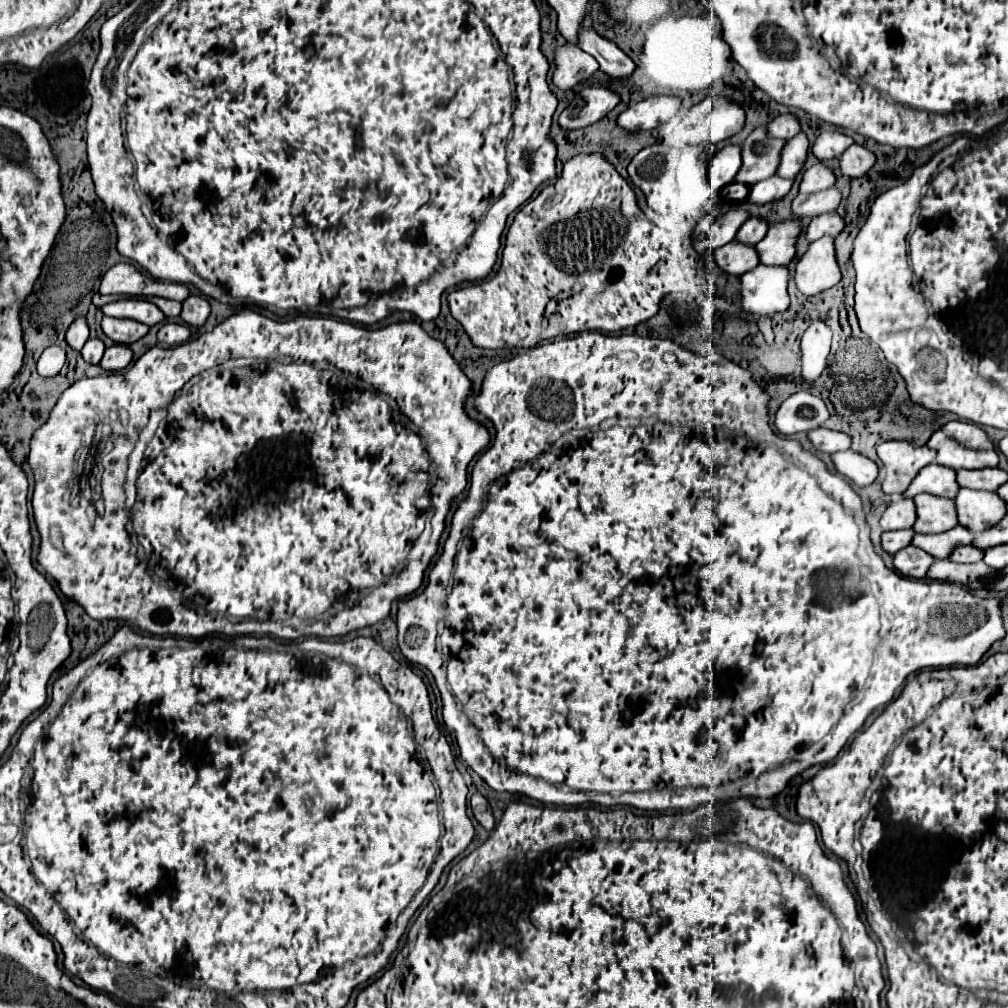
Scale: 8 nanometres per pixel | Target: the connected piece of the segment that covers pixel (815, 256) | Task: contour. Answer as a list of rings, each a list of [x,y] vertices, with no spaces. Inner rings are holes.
[[[822,237],[810,243],[808,251],[796,263],[796,287],[802,295],[818,295],[840,281],[840,269],[834,257],[834,239]]]

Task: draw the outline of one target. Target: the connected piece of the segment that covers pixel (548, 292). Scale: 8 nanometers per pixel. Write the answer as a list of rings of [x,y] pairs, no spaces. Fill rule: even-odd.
[[[576,155],[564,163],[556,183],[546,185],[516,213],[506,237],[500,271],[486,281],[450,291],[448,307],[470,341],[484,349],[534,347],[556,335],[588,329],[610,333],[650,319],[666,293],[690,291],[698,283],[698,259],[700,255],[692,249],[688,235],[684,235],[684,257],[668,253],[660,229],[644,217],[628,181],[602,155]]]

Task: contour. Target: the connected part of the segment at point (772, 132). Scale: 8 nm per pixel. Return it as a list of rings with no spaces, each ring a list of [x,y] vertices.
[[[780,115],[772,123],[768,123],[766,133],[774,139],[790,141],[794,135],[800,133],[800,125],[798,125],[798,119],[794,115]]]

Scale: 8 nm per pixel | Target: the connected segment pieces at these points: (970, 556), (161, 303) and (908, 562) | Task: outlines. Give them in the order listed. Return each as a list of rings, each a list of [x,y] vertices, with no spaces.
[[[964,545],[964,547],[956,547],[948,559],[954,563],[976,563],[982,557],[984,557],[984,551],[972,547],[972,545]]]
[[[150,297],[150,301],[154,305],[158,305],[166,317],[180,315],[180,303],[178,301],[170,301],[170,299],[162,299],[162,297]]]
[[[908,545],[902,551],[892,555],[892,563],[894,567],[904,575],[904,577],[912,577],[912,579],[922,579],[930,567],[930,563],[934,561],[932,555],[928,555],[926,551]]]

